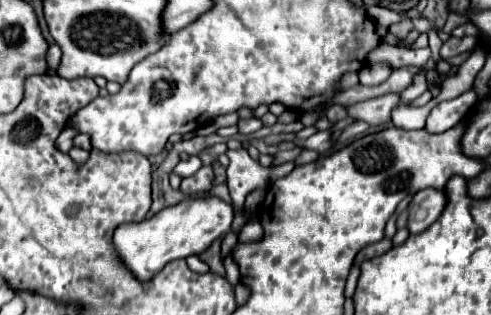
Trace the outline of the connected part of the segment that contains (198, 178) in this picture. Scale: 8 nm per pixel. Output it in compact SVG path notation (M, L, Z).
M201 166L193 176L183 178L181 190L185 194L197 194L197 192L209 192L213 184L213 170L211 166Z

